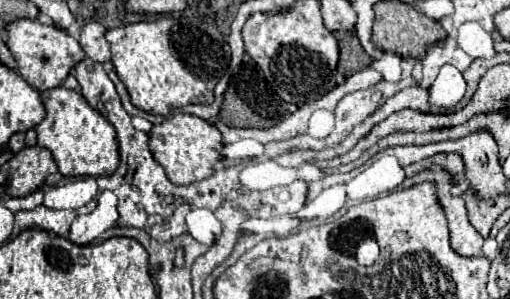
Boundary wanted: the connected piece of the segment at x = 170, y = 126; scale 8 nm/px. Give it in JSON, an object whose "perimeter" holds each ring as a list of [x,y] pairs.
{"perimeter":[[[176,113],[172,119],[164,119],[162,123],[154,125],[148,137],[150,137],[148,147],[152,157],[164,167],[166,177],[176,185],[188,185],[210,177],[214,171],[214,163],[220,161],[222,135],[214,125],[210,125],[200,117]]]}

